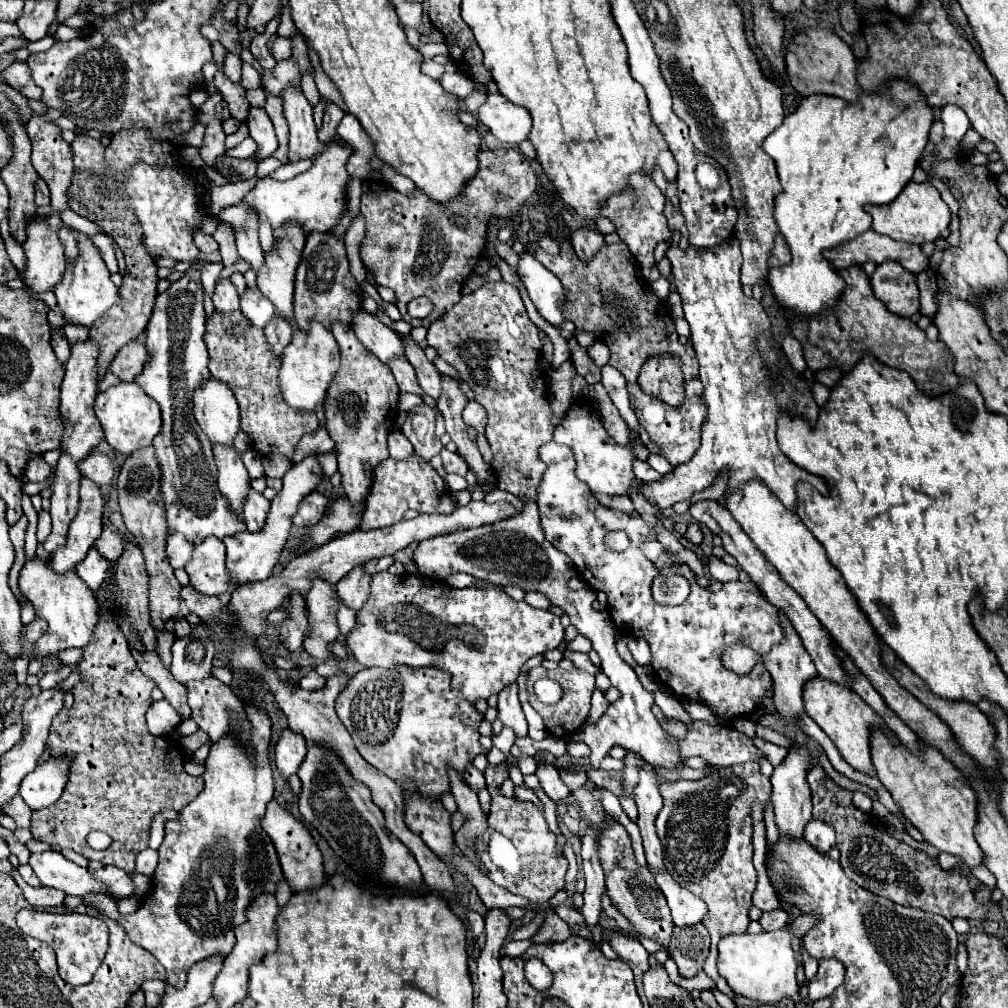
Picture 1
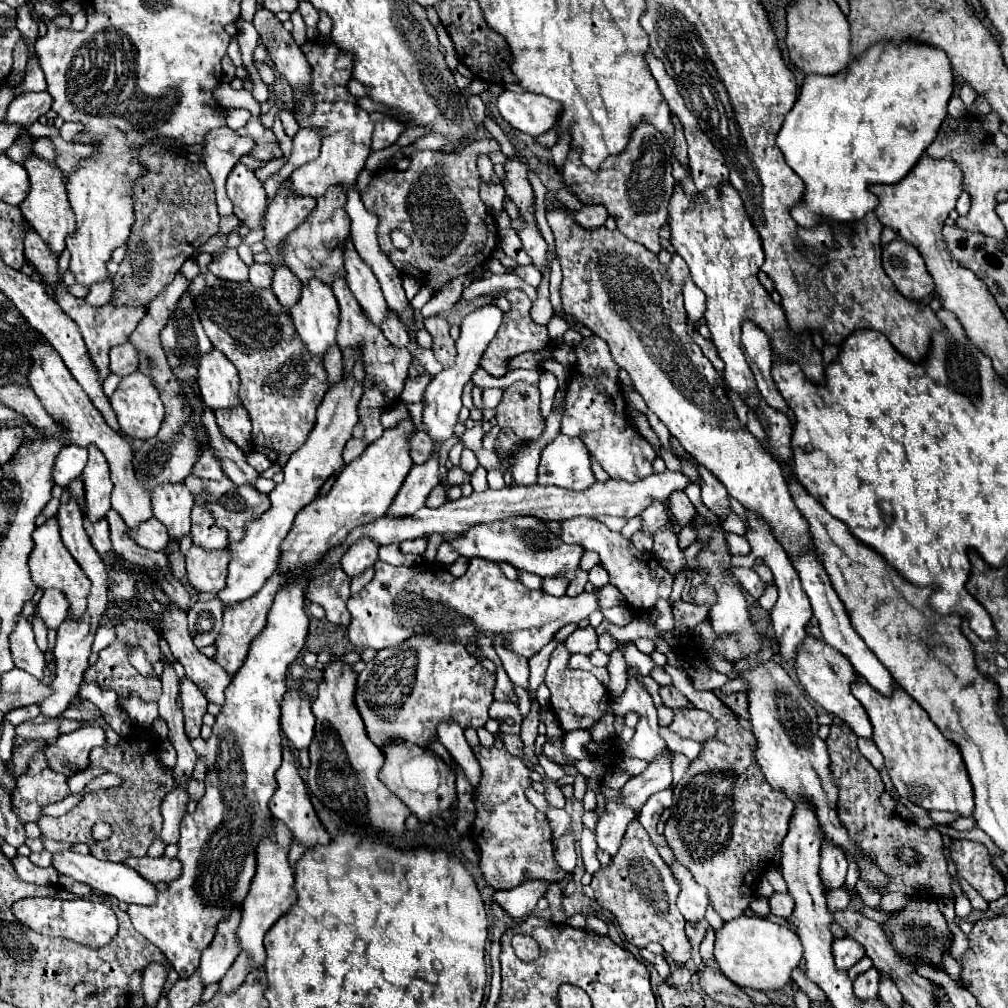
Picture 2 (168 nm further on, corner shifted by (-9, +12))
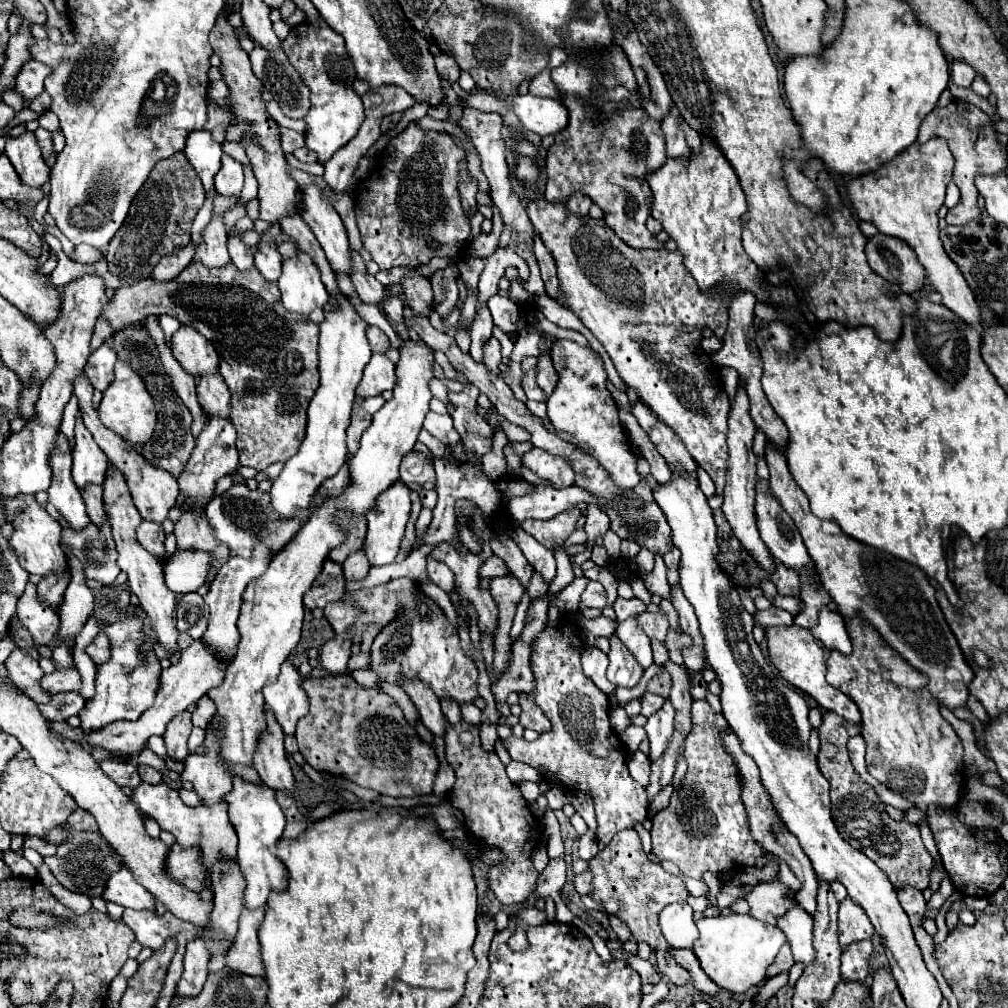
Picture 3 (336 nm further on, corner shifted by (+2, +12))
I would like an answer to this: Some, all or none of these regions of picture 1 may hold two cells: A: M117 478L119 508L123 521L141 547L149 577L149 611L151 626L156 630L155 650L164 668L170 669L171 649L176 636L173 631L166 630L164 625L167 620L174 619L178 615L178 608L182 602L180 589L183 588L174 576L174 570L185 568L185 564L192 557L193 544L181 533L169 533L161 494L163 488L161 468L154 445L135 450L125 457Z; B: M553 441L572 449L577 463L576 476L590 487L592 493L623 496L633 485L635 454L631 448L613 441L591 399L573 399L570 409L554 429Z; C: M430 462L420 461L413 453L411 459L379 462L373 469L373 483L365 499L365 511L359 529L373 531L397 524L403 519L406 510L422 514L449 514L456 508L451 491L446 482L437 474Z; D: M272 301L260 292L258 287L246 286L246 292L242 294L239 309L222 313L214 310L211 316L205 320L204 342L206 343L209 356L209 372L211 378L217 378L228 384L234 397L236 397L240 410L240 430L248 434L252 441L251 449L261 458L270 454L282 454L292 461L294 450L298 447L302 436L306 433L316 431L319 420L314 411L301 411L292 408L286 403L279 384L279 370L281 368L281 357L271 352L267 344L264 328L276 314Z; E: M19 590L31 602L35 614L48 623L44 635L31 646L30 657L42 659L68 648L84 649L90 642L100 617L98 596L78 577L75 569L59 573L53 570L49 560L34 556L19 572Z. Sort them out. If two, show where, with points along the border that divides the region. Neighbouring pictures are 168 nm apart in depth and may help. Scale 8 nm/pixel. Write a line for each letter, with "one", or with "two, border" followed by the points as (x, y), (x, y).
A: two, border (169, 533), (165, 538), (165, 554), (168, 562), (175, 568)
B: one
C: one
D: two, border (240, 308), (240, 311), (252, 324), (263, 329)
E: one

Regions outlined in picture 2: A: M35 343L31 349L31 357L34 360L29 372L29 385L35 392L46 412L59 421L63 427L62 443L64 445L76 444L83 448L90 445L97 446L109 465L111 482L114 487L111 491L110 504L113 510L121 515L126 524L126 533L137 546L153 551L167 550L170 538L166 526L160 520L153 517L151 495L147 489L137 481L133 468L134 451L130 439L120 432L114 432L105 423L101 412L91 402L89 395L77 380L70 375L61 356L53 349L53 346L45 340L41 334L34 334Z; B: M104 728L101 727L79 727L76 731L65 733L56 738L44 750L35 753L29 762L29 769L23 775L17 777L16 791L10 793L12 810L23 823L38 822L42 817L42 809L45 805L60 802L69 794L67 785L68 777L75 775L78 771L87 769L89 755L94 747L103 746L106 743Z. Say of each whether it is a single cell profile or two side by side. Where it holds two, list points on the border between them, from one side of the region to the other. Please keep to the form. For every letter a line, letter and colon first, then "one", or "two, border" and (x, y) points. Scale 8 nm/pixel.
A: two, border (152, 517), (141, 521), (135, 526), (126, 526)
B: two, border (44, 750), (43, 753), (47, 766), (54, 771), (68, 776)

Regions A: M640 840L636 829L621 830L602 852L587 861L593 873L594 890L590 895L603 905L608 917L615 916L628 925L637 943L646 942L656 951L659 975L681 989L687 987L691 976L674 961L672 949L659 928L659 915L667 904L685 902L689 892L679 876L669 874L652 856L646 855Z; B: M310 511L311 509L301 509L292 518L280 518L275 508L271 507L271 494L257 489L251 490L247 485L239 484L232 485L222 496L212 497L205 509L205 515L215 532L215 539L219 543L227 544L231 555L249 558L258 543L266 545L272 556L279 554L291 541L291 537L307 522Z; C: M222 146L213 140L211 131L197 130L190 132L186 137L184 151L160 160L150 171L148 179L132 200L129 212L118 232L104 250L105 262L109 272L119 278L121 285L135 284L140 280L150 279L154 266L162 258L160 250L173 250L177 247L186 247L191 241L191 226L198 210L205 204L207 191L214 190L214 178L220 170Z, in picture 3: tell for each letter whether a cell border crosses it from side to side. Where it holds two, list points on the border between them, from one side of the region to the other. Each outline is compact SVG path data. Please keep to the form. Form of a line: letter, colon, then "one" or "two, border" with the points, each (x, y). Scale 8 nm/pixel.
A: one
B: one
C: two, border (184, 151), (185, 157), (206, 191)

